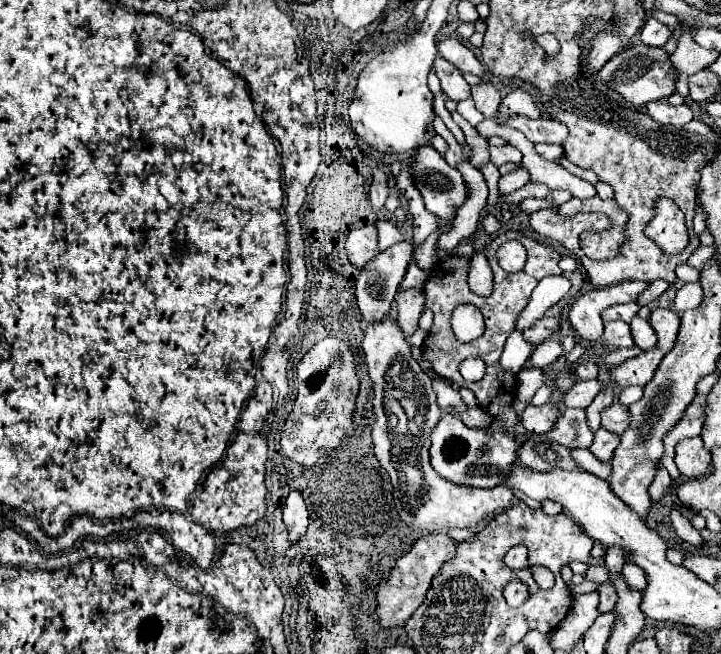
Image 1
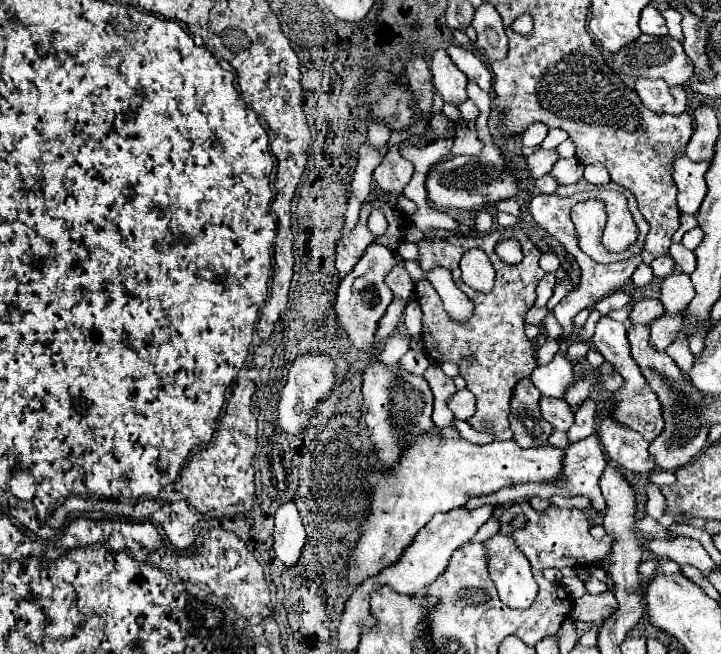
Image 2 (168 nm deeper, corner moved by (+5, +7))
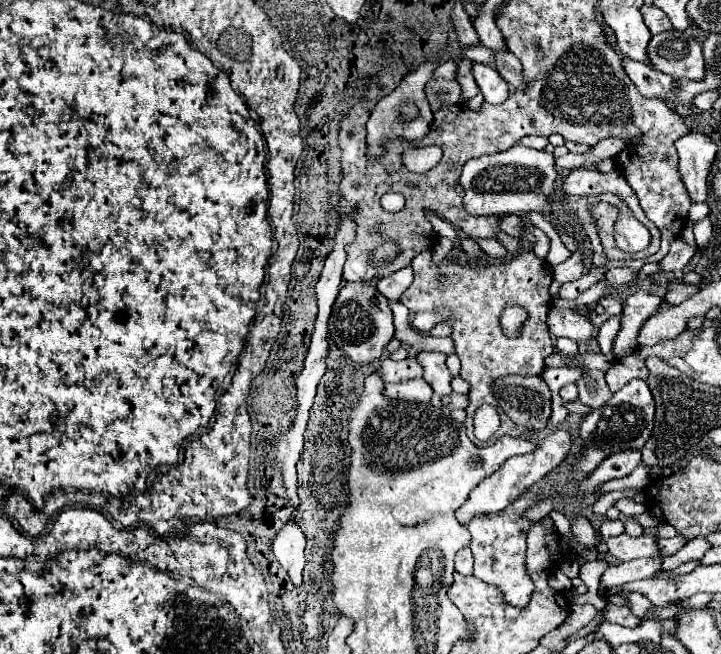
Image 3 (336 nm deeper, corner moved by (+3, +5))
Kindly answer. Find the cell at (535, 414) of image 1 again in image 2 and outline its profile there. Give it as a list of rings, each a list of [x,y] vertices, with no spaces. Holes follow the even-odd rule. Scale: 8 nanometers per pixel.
[[[541,398],[539,410],[541,410],[541,416],[547,422],[551,422],[555,430],[567,432],[567,428],[573,424],[573,412],[563,398]]]

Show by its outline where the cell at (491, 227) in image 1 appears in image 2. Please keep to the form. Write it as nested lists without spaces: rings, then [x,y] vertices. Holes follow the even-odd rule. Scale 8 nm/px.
[[[479,210],[475,214],[475,232],[483,234],[483,232],[489,232],[491,228],[493,228],[493,216],[485,210]]]

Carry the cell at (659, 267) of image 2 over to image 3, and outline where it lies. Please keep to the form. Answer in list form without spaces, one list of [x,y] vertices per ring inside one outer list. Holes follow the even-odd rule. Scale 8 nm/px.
[[[677,238],[677,240],[671,244],[669,254],[661,260],[661,270],[663,270],[663,272],[681,270],[681,268],[693,258],[695,252],[697,252],[697,246],[691,246],[691,244],[687,244],[683,238]]]

